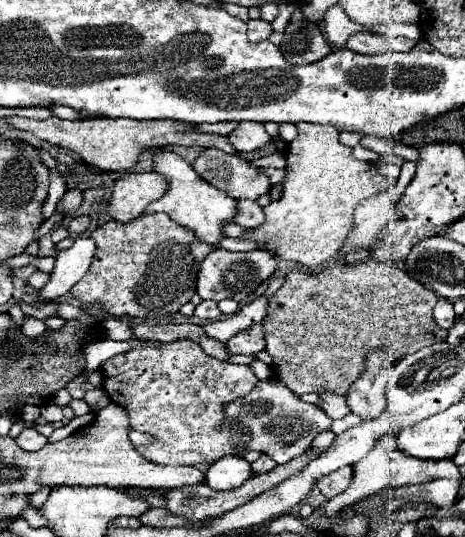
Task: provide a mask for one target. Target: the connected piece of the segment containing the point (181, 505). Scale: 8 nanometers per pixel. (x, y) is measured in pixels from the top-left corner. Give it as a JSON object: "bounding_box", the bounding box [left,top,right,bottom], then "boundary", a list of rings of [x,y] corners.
{"bounding_box":[166,449,316,521],"boundary":[[[308,449],[304,455],[292,459],[292,461],[286,463],[286,465],[278,465],[276,469],[272,469],[272,471],[266,473],[266,475],[254,475],[254,477],[250,477],[244,485],[240,485],[240,487],[234,489],[234,491],[214,491],[214,489],[210,489],[206,483],[202,483],[202,485],[192,485],[192,487],[170,489],[170,491],[166,493],[166,509],[168,509],[170,513],[174,513],[174,515],[186,517],[188,521],[204,521],[204,519],[208,519],[208,517],[220,517],[220,515],[224,515],[224,513],[236,509],[238,505],[248,503],[250,499],[254,499],[256,495],[264,493],[266,489],[272,489],[272,487],[280,485],[284,479],[288,479],[288,477],[292,477],[292,475],[300,473],[300,471],[304,469],[304,465],[308,465],[314,457],[316,457],[316,455],[312,453],[312,449]]]}

